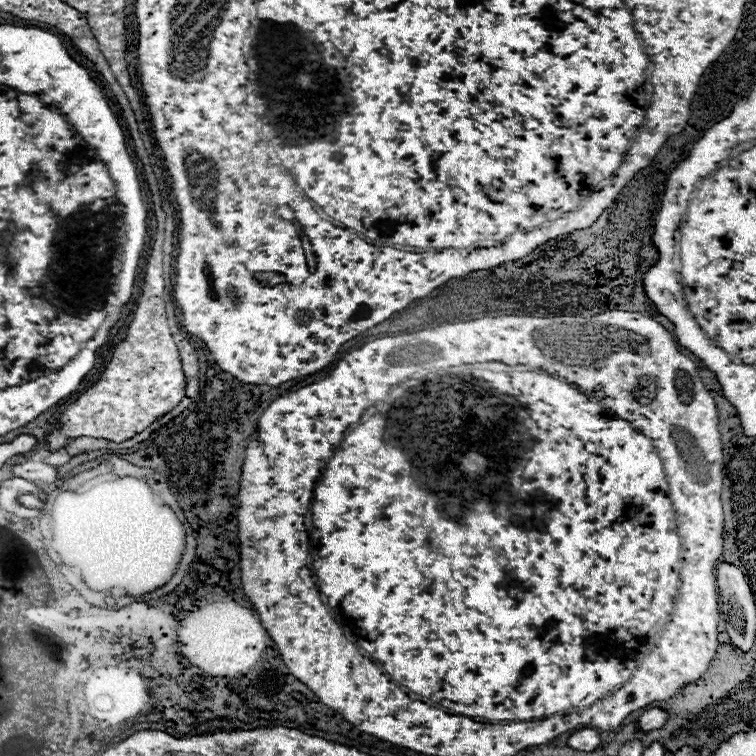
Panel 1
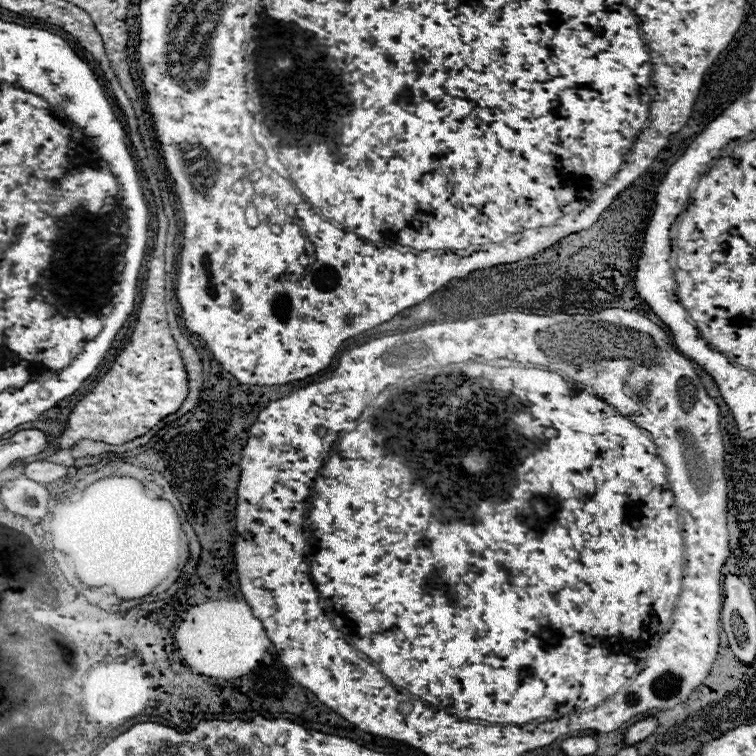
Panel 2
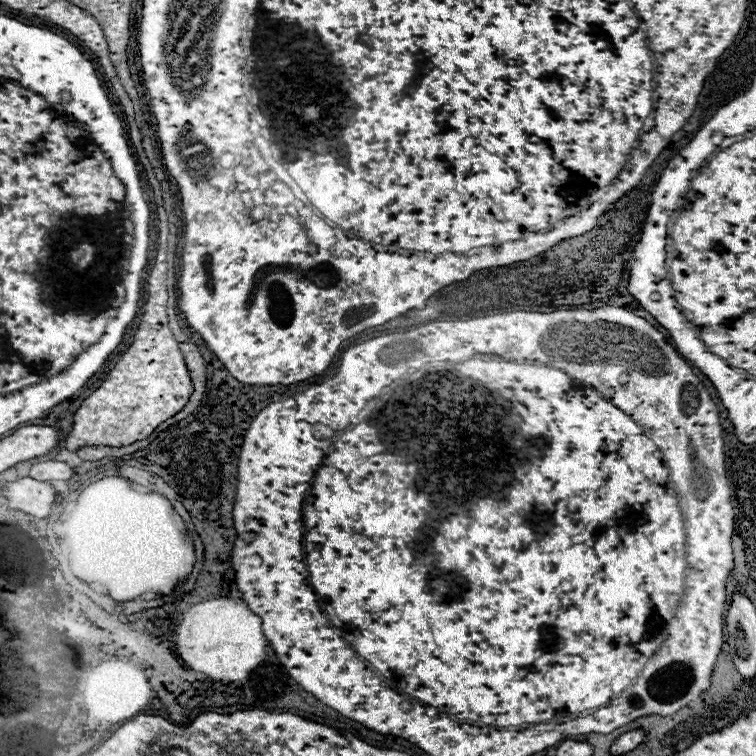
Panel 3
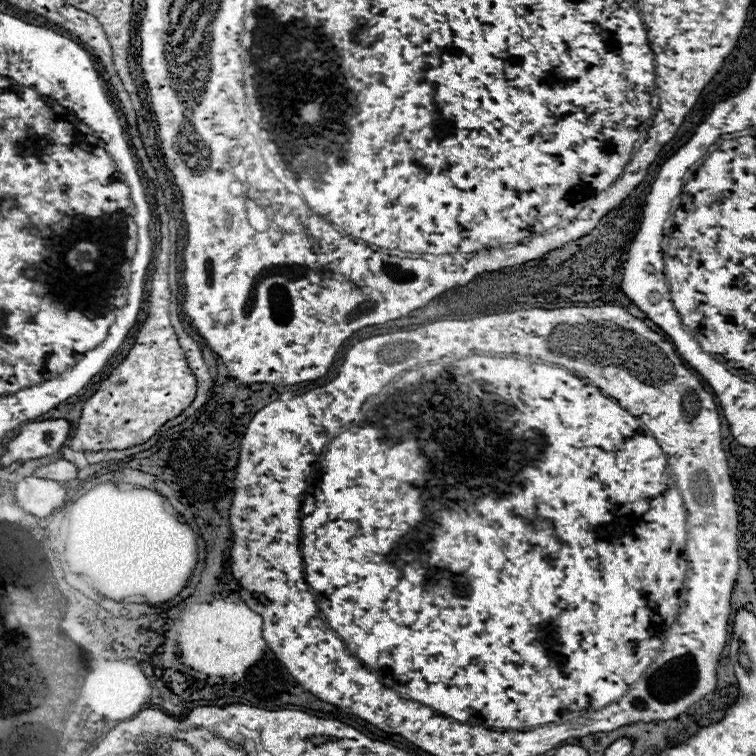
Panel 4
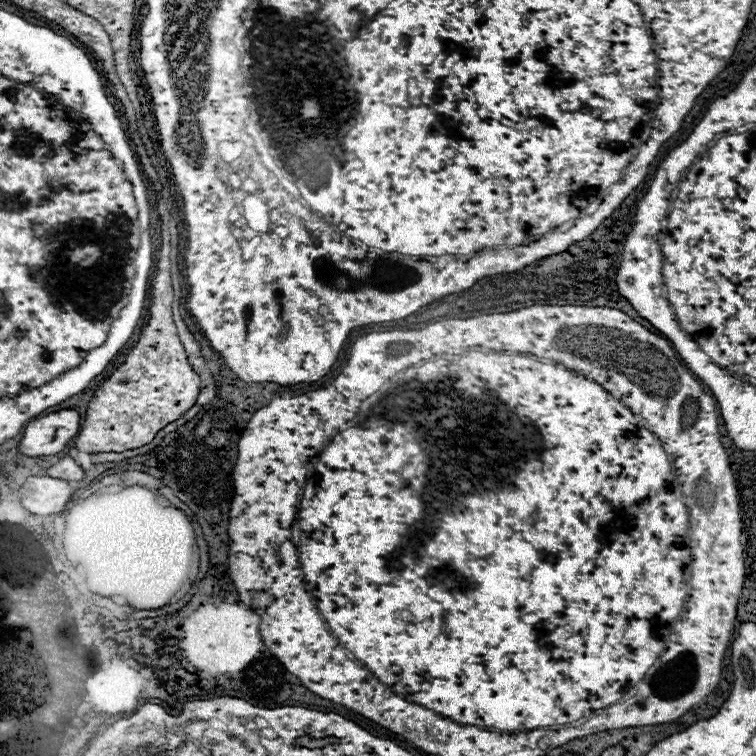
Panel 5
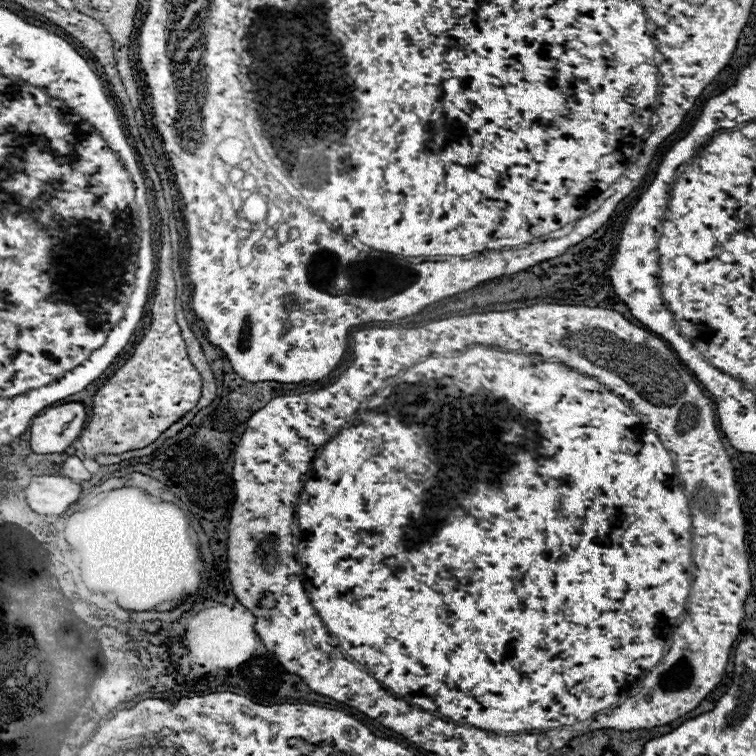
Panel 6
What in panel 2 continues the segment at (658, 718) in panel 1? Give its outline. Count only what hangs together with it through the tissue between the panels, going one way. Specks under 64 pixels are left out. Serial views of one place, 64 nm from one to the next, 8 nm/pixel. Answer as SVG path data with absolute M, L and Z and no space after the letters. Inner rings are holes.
M644 716L642 720L638 720L626 734L626 744L638 744L640 740L644 740L646 736L650 736L658 726L658 718L656 716Z

